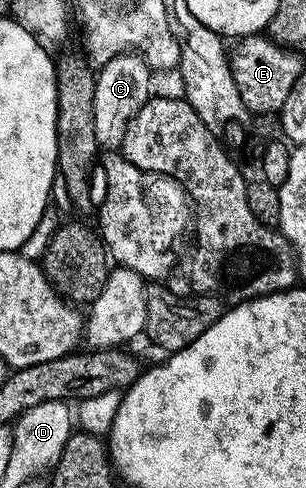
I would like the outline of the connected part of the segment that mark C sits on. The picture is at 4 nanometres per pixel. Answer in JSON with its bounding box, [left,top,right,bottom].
[94,52,153,152]

